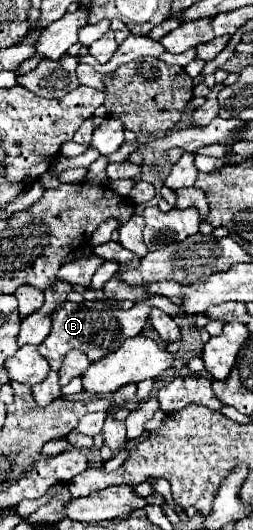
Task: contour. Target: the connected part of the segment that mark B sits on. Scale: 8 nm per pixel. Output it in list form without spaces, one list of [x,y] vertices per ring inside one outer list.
[[[165,296],[145,299],[145,301],[137,303],[135,307],[131,307],[127,311],[109,307],[103,301],[89,301],[89,307],[65,301],[51,315],[53,317],[53,329],[51,329],[49,337],[37,349],[49,361],[53,371],[61,369],[65,353],[69,353],[71,349],[81,349],[89,357],[89,361],[99,361],[105,355],[117,351],[117,347],[121,347],[125,339],[131,339],[131,337],[135,337],[135,335],[139,335],[143,331],[143,327],[147,325],[147,319],[149,319],[149,309],[160,309],[170,316],[183,312],[181,307],[171,303]]]

